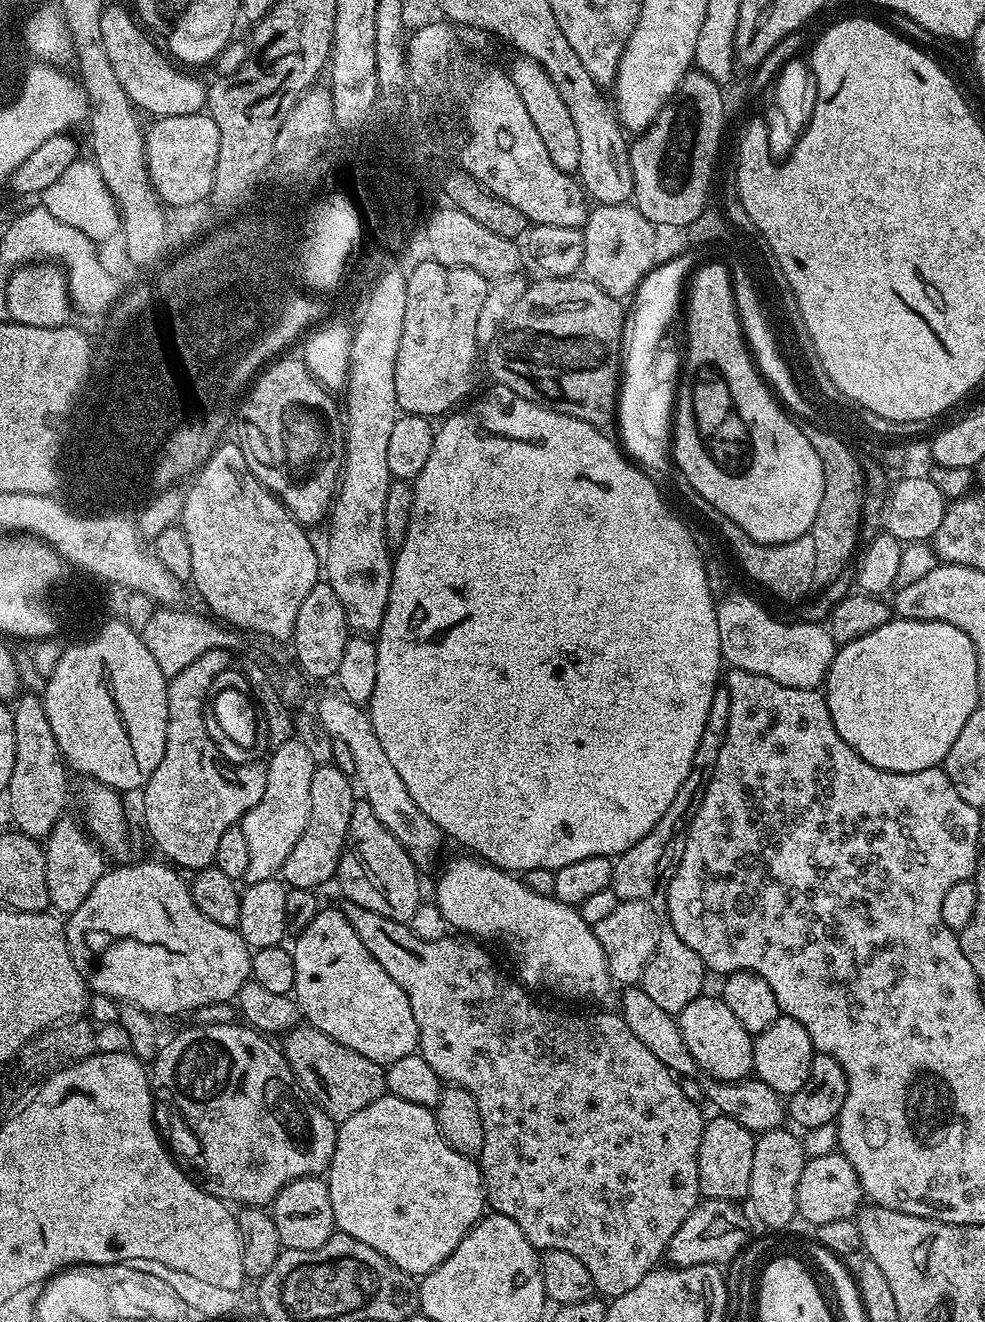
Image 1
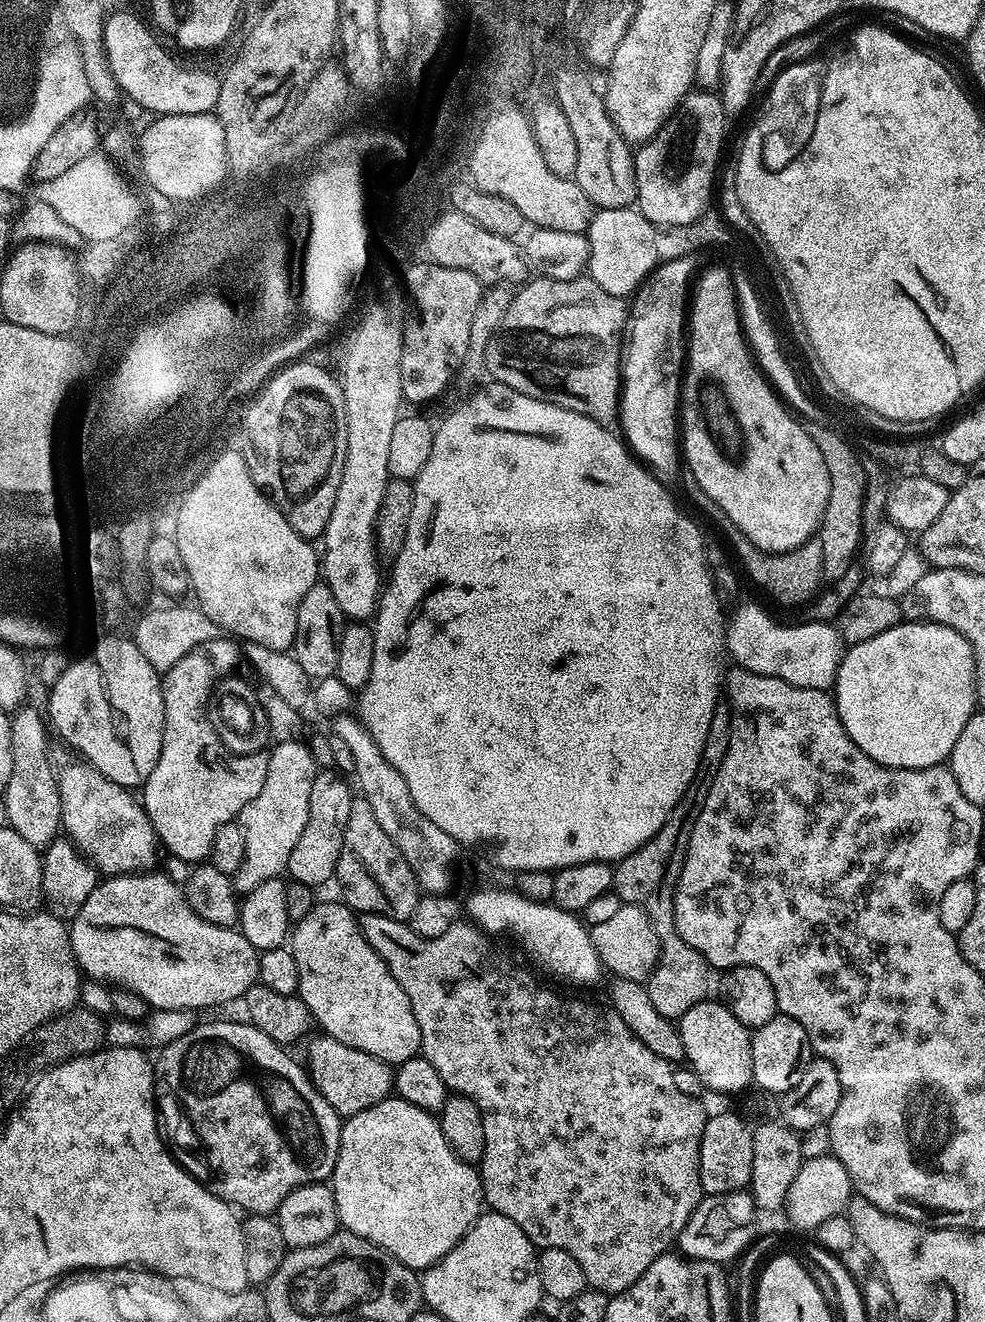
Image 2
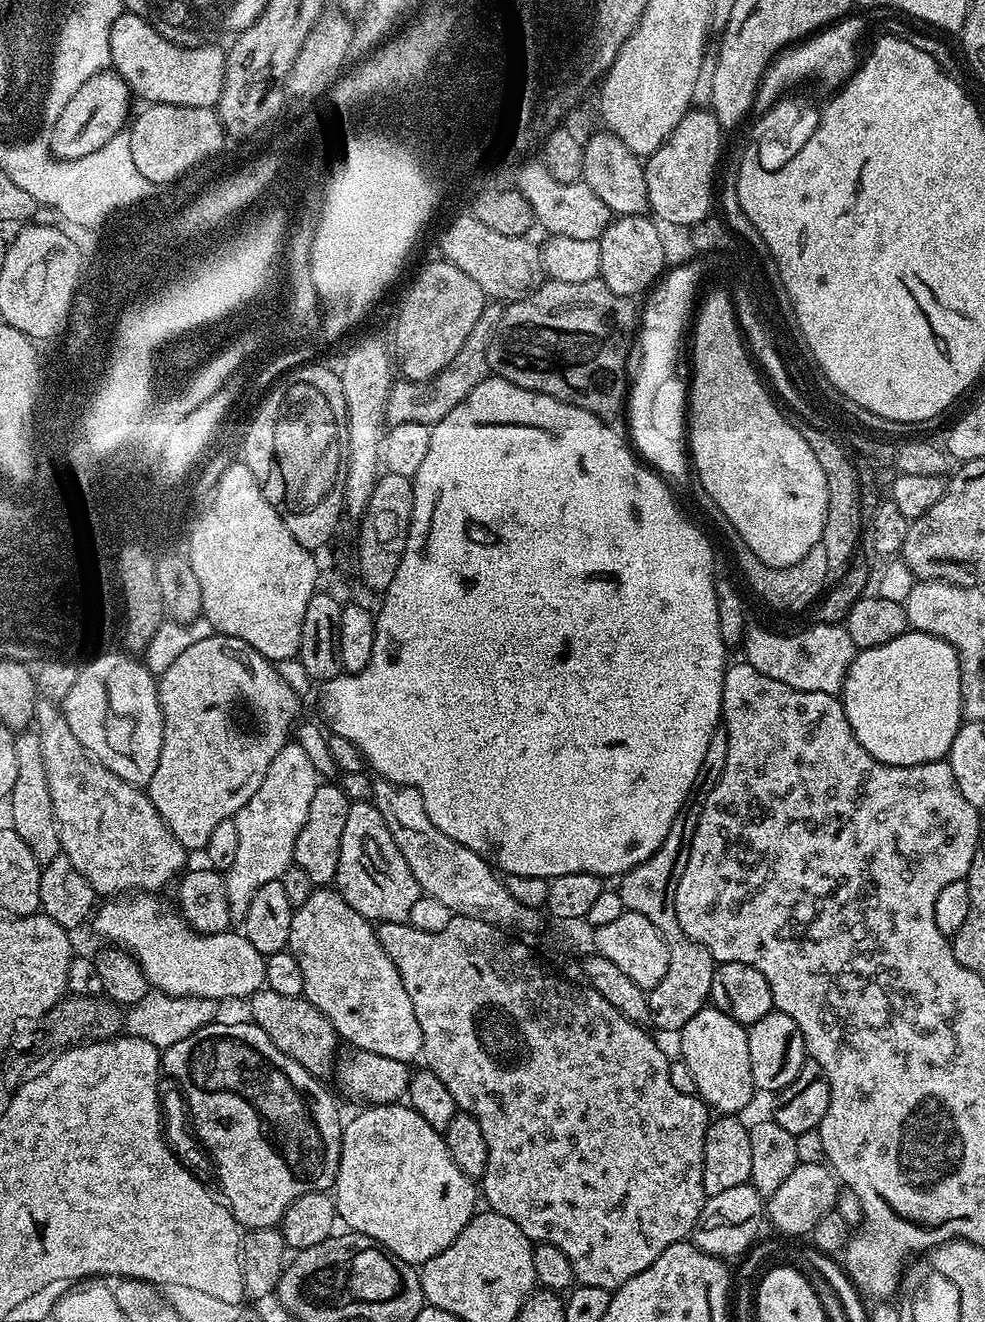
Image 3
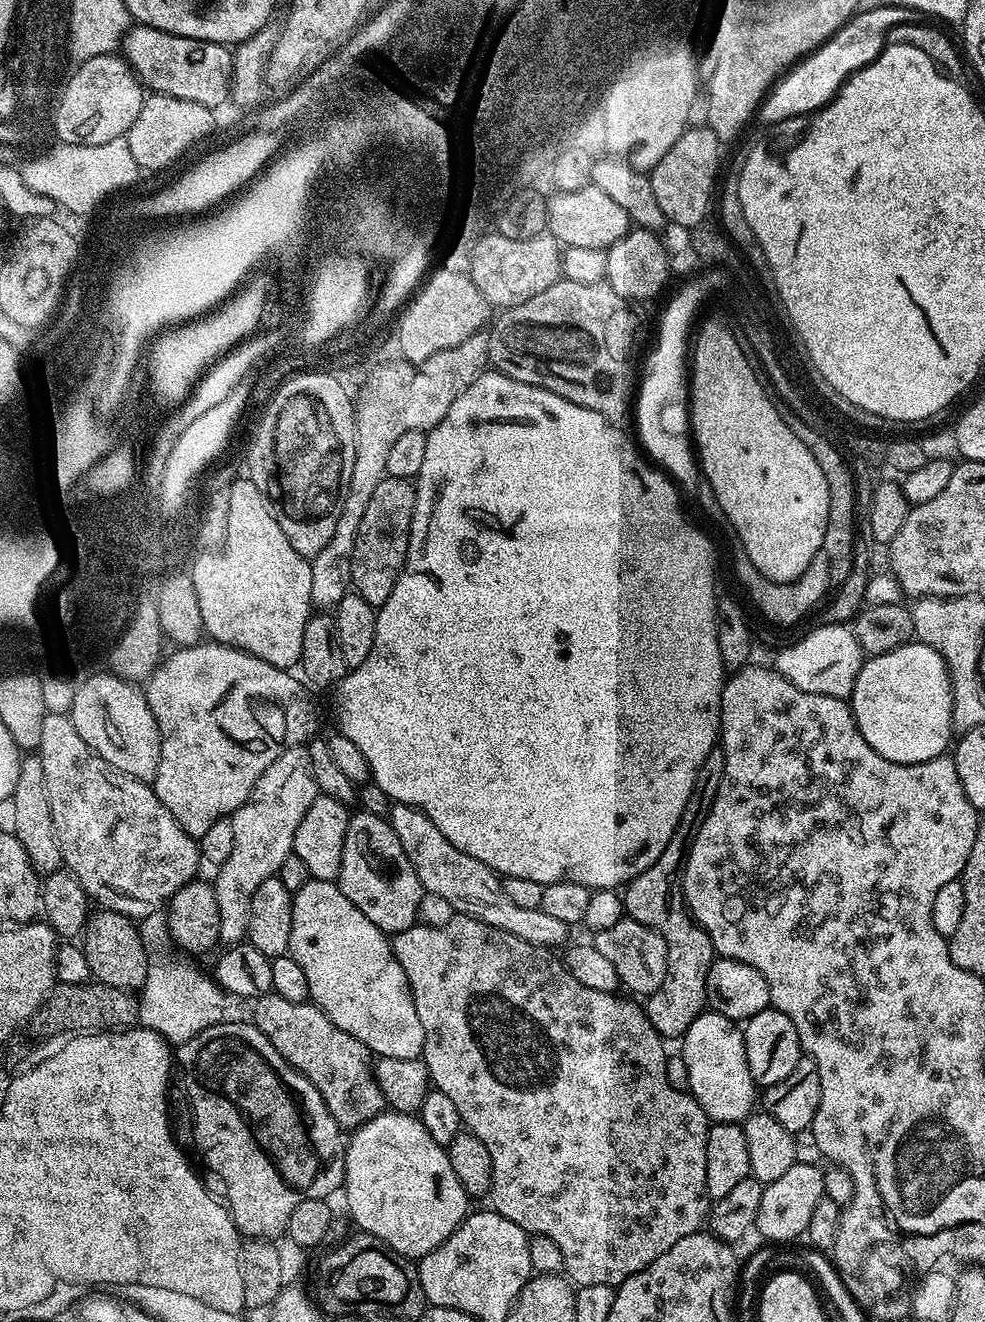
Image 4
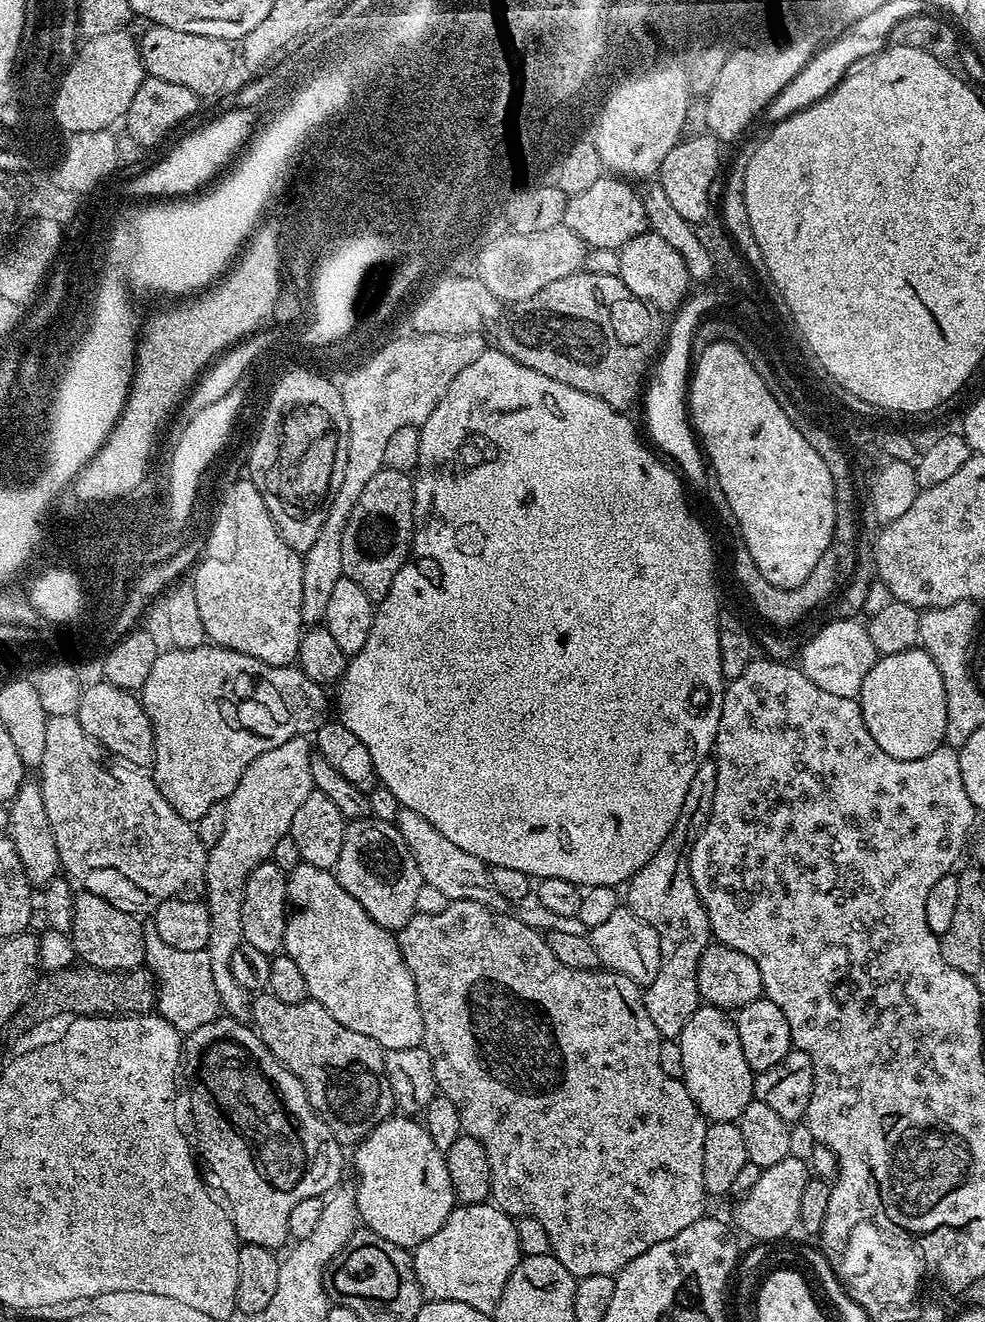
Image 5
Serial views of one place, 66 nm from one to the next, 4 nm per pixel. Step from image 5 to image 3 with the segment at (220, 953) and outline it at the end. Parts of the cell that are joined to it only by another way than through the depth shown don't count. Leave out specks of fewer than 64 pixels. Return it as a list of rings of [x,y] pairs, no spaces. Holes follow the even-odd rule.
[[[285,743],[284,748],[278,750],[274,762],[270,762],[270,770],[266,770],[266,778],[262,778],[258,794],[254,794],[254,798],[236,812],[238,852],[234,864],[223,873],[233,921],[243,921],[250,910],[250,902],[254,902],[254,894],[258,894],[266,882],[279,880],[287,868],[293,867],[294,846],[306,822],[306,814],[310,814],[310,802],[317,783],[318,773],[314,762],[310,762],[310,754],[306,754],[298,743]]]

